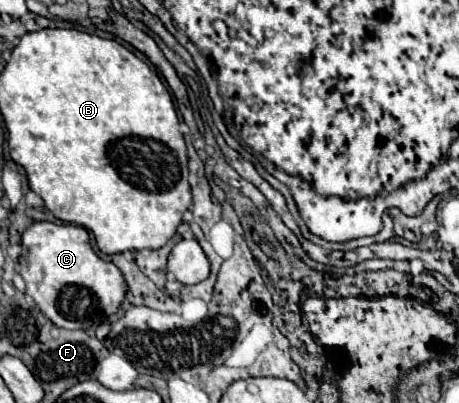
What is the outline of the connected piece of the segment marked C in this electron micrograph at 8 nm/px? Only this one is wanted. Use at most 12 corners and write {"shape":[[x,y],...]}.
{"shape":[[37,221],[19,273],[57,327],[97,327],[129,287],[81,225]]}

